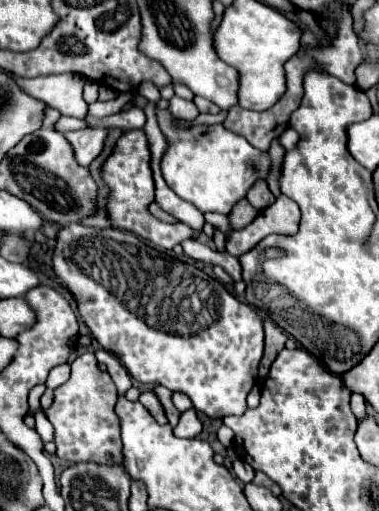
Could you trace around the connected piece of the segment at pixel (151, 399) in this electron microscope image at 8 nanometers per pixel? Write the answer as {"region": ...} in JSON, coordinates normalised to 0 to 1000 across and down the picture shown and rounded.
{"region":[[[404,765],[377,769],[367,785],[383,793],[383,800],[388,800],[388,804],[404,812],[404,820],[409,820],[414,828],[425,828],[425,832],[435,832],[435,828],[441,828],[435,804],[430,804],[430,796],[425,796],[425,789],[420,789],[420,781],[414,781],[414,773],[409,773]]]}

